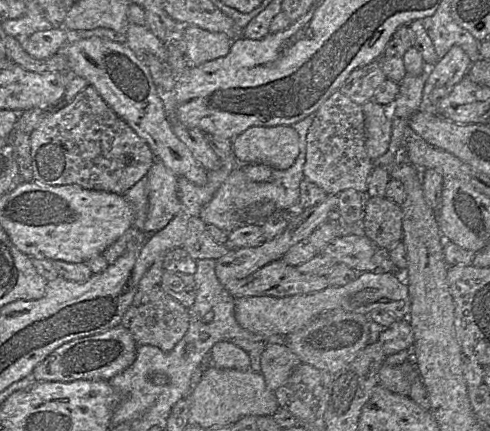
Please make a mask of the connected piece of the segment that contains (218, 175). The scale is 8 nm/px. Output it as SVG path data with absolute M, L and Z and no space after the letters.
M234 156L227 158L219 168L208 171L207 182L202 186L195 185L185 177L178 177L178 197L190 217L200 215L202 207L211 200L216 190L239 164Z

